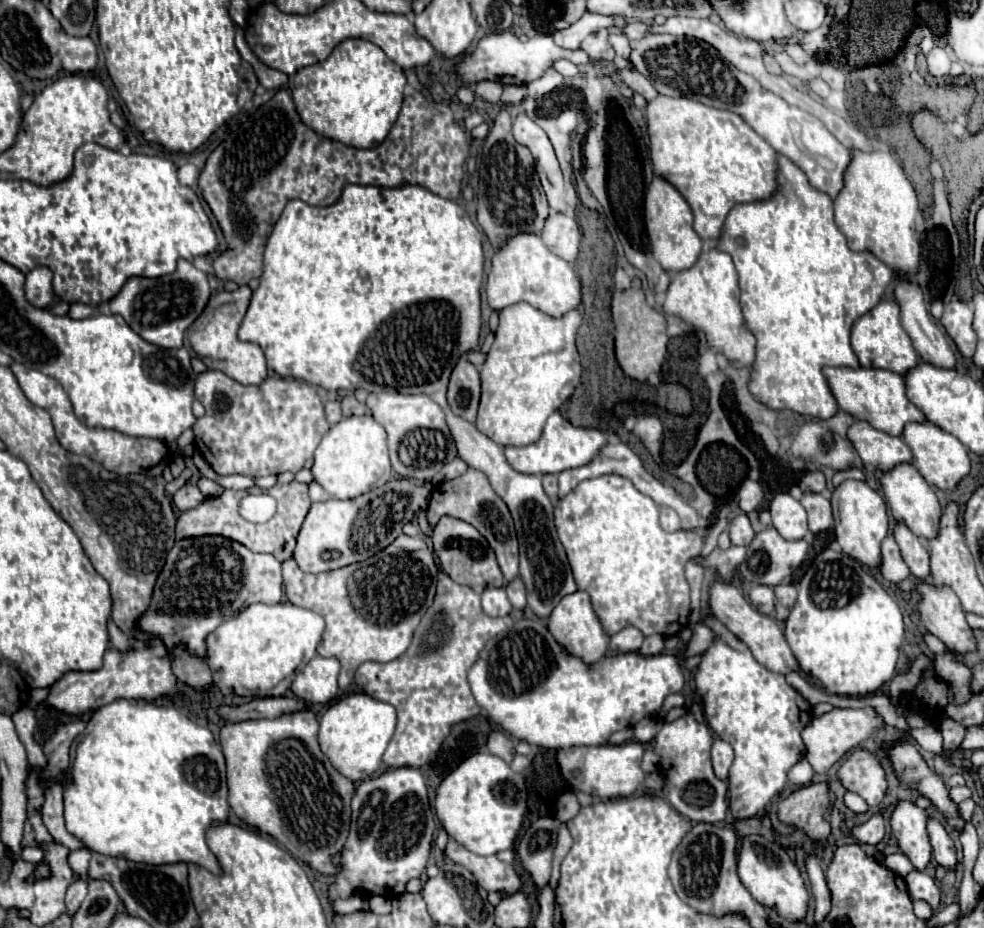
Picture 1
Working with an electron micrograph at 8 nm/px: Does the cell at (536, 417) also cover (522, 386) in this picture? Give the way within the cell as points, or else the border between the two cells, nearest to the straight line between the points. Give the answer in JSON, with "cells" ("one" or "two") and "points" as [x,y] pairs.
{"cells":"one","points":[[518,409]]}

